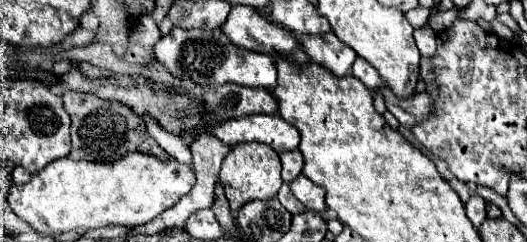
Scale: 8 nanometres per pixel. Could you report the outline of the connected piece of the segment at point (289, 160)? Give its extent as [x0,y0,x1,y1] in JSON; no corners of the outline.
[281,151,303,183]

